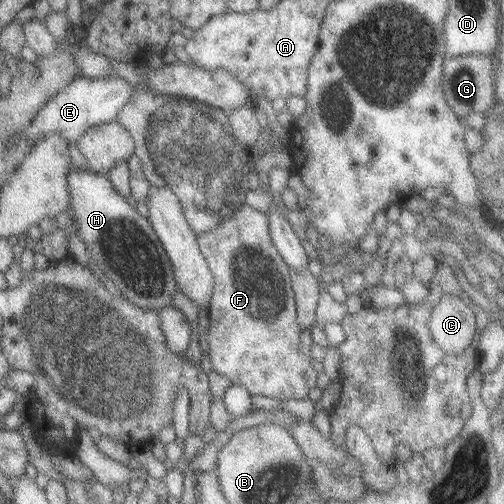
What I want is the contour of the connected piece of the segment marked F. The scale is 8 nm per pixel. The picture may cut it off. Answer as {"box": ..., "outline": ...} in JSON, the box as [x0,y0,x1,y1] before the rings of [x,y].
{"box":[196,204,319,402],"outline":[[[245,204],[240,205],[237,210],[232,210],[225,215],[223,221],[218,223],[218,226],[213,227],[207,232],[197,233],[196,243],[213,277],[212,293],[206,308],[209,327],[209,333],[206,334],[209,348],[207,356],[209,356],[211,370],[214,370],[217,374],[223,374],[229,380],[229,384],[245,388],[245,391],[250,396],[264,396],[277,402],[286,399],[301,400],[305,398],[308,392],[316,386],[315,378],[319,369],[313,366],[314,357],[305,358],[299,353],[297,344],[299,336],[301,336],[301,330],[296,321],[296,308],[294,307],[294,298],[290,287],[290,272],[270,241],[266,214],[256,209],[251,209]]]}

